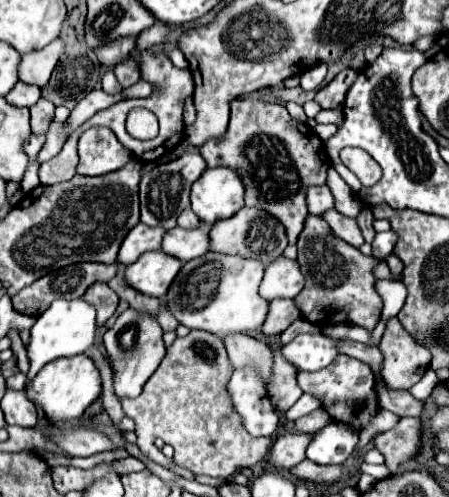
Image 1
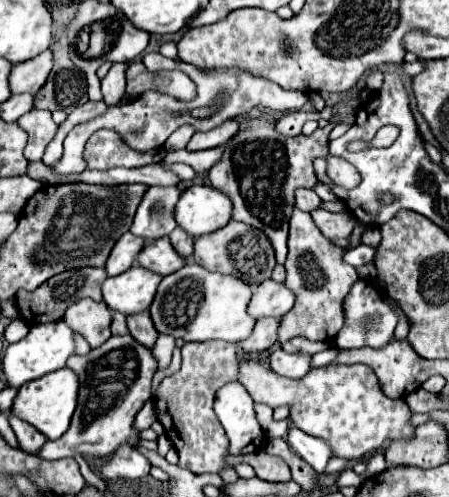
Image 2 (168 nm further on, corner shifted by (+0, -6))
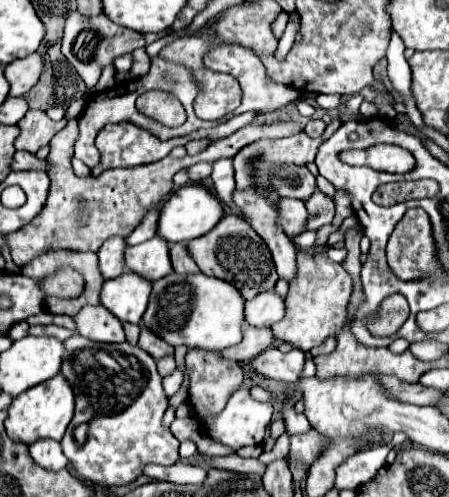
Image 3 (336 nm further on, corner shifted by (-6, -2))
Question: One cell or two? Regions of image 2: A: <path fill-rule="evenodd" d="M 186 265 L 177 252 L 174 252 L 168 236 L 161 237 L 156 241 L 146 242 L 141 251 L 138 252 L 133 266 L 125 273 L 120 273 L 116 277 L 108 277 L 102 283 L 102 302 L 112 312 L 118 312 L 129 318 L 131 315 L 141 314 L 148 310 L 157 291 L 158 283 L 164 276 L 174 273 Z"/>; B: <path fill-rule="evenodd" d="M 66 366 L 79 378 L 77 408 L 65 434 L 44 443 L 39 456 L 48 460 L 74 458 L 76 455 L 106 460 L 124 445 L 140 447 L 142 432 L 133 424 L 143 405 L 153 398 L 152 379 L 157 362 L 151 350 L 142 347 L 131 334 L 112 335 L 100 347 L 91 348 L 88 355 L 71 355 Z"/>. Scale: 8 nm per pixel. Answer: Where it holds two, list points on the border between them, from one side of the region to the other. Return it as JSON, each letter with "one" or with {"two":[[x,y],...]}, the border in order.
{"A":{"two":[[134,264],[136,263],[145,269],[163,276]]},"B":"one"}

